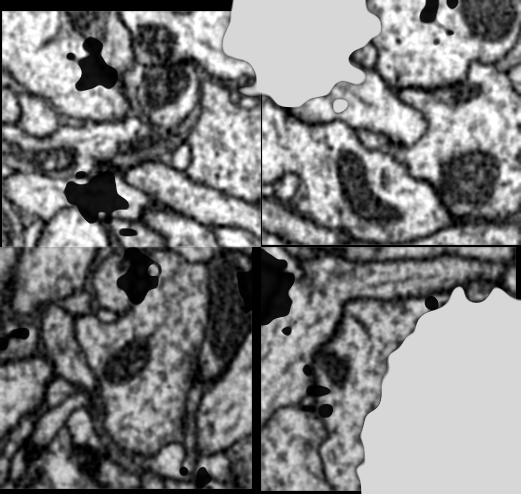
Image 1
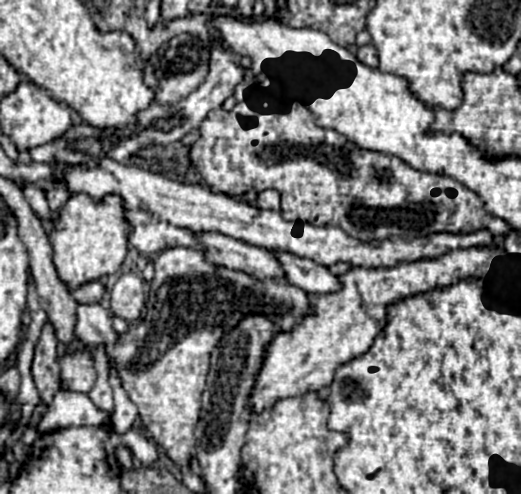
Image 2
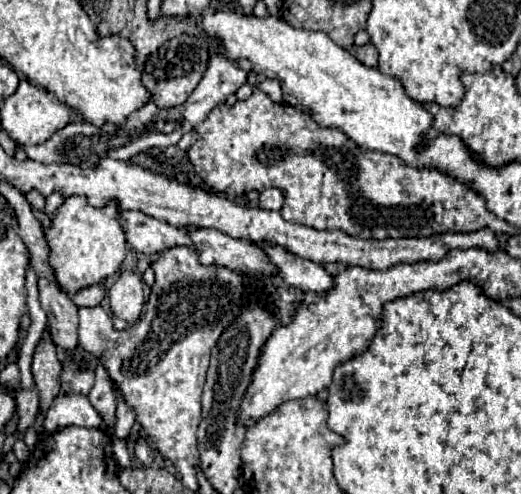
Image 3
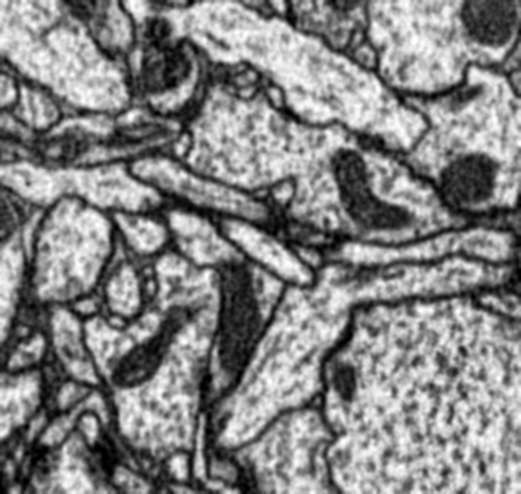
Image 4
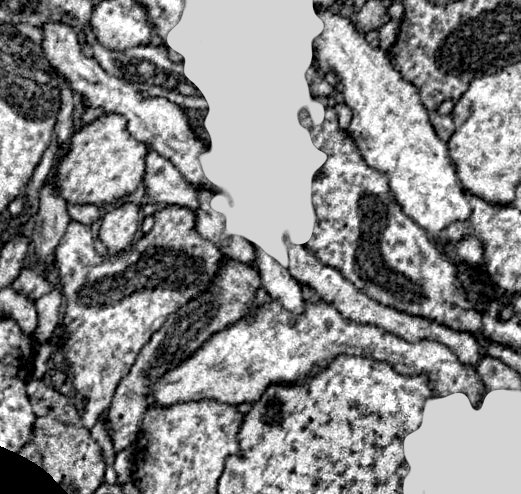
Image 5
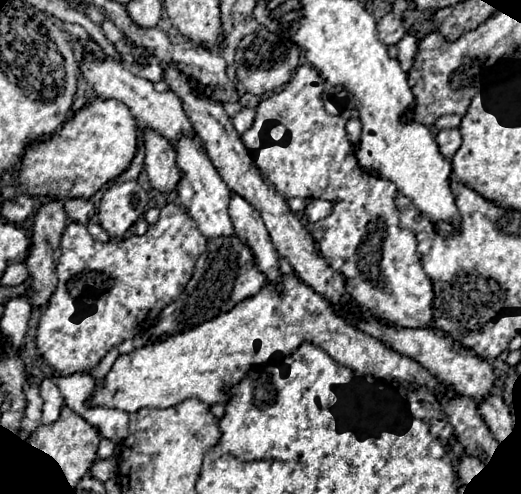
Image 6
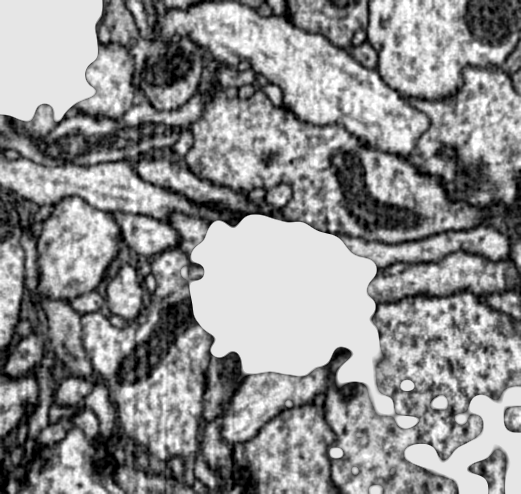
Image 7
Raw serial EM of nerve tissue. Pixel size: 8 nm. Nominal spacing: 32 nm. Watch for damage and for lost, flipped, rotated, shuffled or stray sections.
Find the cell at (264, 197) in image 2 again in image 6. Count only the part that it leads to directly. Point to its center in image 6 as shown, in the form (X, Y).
(319, 209)

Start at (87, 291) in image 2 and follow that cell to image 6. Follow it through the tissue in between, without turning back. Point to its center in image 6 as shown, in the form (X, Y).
(81, 211)

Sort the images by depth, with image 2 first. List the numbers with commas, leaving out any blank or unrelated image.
2, 3, 5, 7, 4, 1, 6

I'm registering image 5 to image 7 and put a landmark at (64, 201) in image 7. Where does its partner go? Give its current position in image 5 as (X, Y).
(108, 115)

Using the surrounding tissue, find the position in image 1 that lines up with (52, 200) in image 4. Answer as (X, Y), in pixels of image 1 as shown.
(54, 211)

